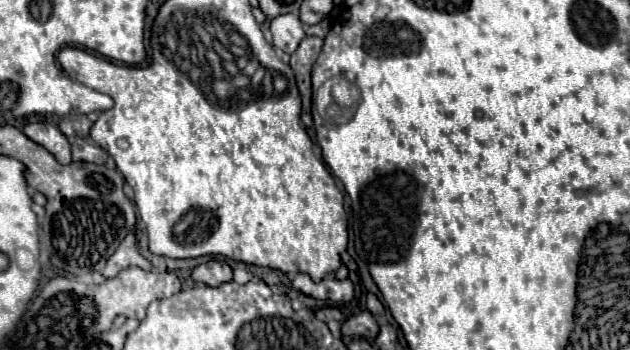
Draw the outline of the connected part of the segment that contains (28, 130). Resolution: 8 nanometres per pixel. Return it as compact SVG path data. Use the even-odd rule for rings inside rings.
M31 123L31 125L25 125L23 133L31 141L35 141L37 145L41 145L49 153L53 153L59 163L63 163L63 165L71 163L71 145L69 145L67 137L55 125L51 125L51 123Z

